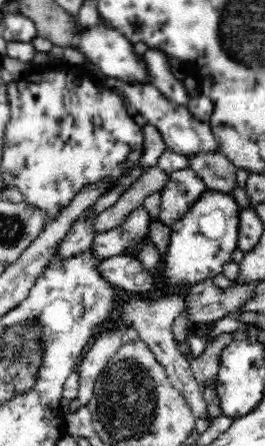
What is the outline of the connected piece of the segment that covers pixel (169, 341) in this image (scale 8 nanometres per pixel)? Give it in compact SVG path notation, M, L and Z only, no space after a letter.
M125 294L124 296L122 295L121 303L118 304L120 309L122 309L121 321L128 325L133 325L133 328L138 331L139 336L150 348L150 351L154 352L158 363L164 367L170 383L178 391L181 391L194 417L200 420L208 420L206 424L208 424L209 428L214 417L210 416L210 412L206 408L202 387L194 377L188 358L176 348L176 340L172 334L172 321L184 309L185 303L186 298L182 295L177 296L176 294L173 296L166 295L165 298L158 299L157 301L153 301L151 298L150 300L143 300L142 296L134 296L131 299Z

